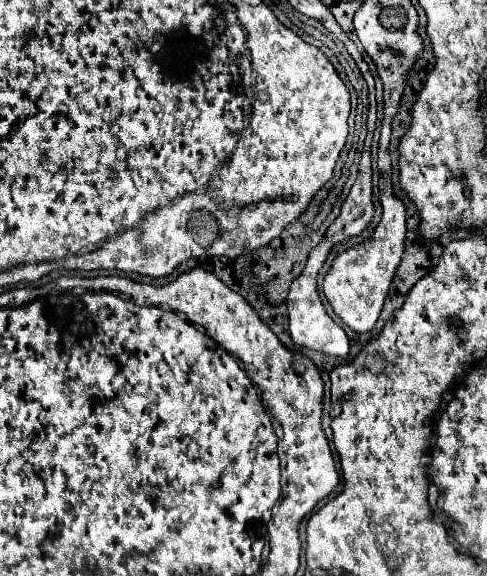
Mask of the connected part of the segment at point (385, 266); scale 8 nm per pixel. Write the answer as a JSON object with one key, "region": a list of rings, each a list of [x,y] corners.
{"region":[[[381,169],[381,203],[383,203],[383,217],[375,229],[375,235],[365,243],[337,255],[331,271],[323,281],[323,291],[333,307],[333,311],[357,333],[367,333],[373,329],[381,307],[387,299],[391,281],[397,273],[405,251],[405,203],[393,195],[391,187],[391,169]]]}

